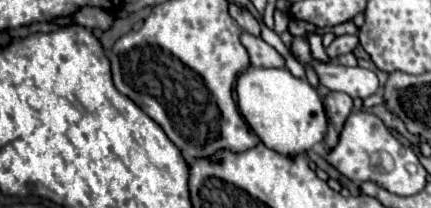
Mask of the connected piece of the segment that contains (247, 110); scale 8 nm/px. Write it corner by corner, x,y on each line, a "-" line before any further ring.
248,66
238,74
236,94
240,114
268,148
286,156
296,156
324,140
326,114
316,90
306,80
294,78
286,68

